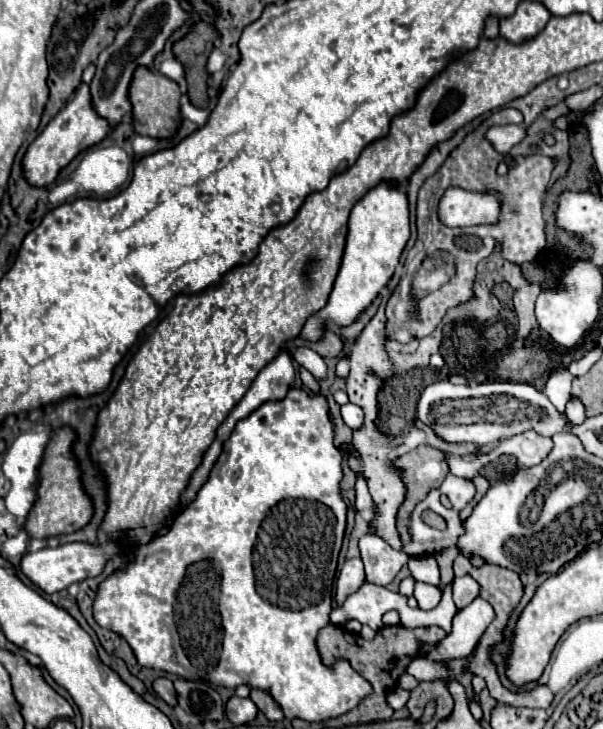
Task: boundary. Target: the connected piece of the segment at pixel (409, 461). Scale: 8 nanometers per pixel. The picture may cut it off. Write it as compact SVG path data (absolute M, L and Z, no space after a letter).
M423 444L407 452L395 462L397 468L403 468L403 480L407 480L407 500L403 502L403 508L399 510L399 524L397 524L403 540L411 540L407 524L409 524L413 508L433 488L437 488L449 474L449 464L445 456L447 456L445 452Z

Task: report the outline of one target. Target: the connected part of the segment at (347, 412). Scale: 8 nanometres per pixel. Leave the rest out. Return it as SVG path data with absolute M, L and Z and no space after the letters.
M345 404L341 406L341 414L343 414L343 422L351 428L351 430L361 430L363 428L363 410L355 404Z

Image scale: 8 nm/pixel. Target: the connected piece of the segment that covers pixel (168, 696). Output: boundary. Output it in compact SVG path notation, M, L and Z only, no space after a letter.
M159 678L159 680L155 680L153 688L155 688L155 692L157 692L169 706L175 706L175 704L177 704L177 694L175 694L173 682L171 682L169 678Z

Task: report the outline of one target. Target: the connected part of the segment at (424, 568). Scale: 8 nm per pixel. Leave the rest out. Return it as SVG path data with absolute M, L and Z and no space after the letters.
M415 556L409 560L409 570L411 574L415 576L415 580L421 580L421 582L429 582L429 584L439 584L437 580L437 574L431 572L431 558L425 558L425 556Z

